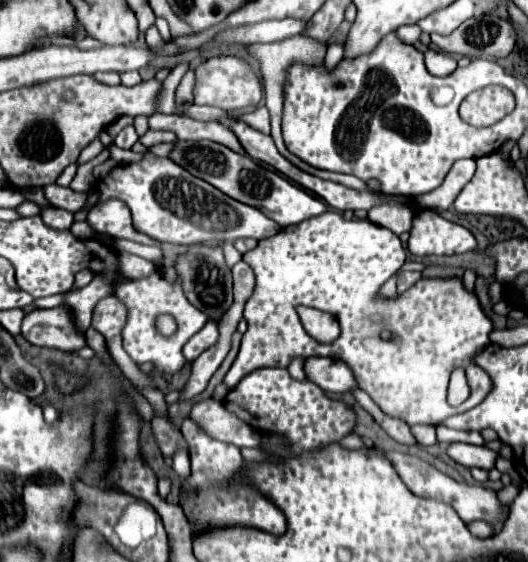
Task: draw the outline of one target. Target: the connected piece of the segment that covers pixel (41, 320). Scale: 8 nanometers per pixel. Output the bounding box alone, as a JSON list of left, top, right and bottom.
[22,306,86,350]

